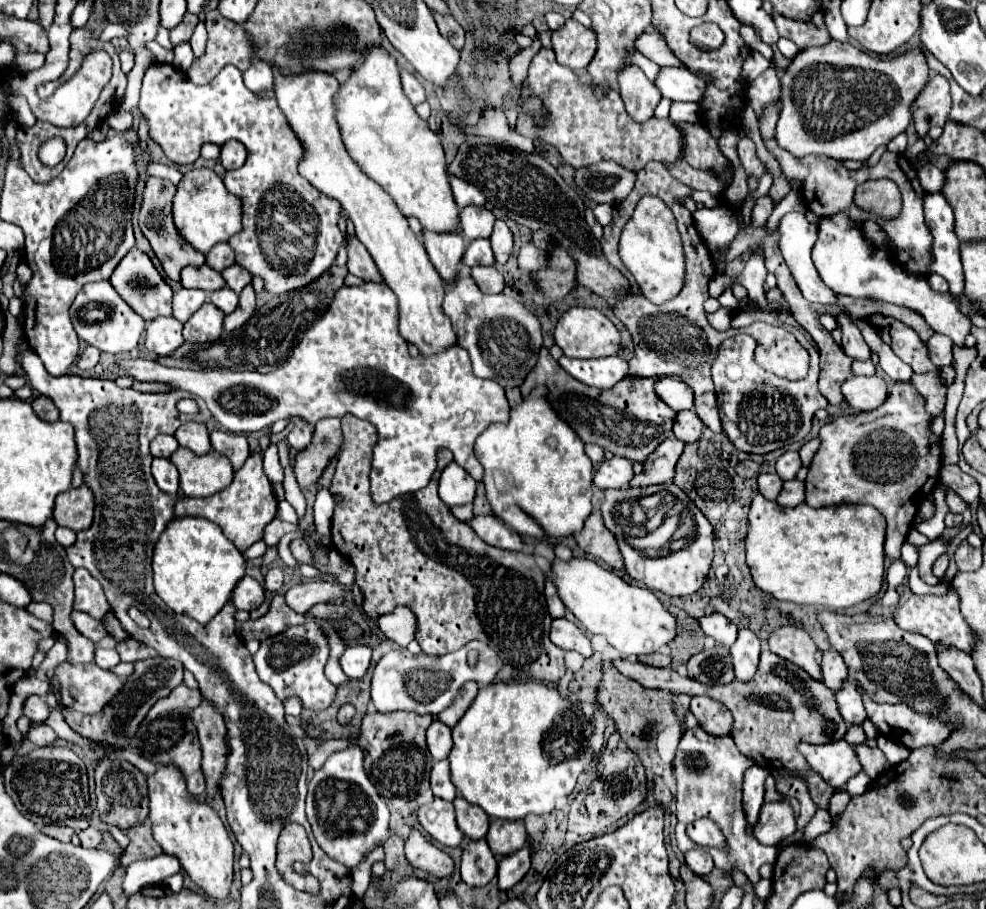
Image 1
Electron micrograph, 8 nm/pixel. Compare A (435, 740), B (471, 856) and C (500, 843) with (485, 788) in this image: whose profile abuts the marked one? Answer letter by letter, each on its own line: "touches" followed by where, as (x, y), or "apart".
A: touches (452, 743)
B: apart
C: touches (506, 819)

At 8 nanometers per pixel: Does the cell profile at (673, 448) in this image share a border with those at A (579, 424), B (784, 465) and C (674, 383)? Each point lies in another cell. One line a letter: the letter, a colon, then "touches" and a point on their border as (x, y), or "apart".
A: touches (656, 447)
B: apart
C: apart

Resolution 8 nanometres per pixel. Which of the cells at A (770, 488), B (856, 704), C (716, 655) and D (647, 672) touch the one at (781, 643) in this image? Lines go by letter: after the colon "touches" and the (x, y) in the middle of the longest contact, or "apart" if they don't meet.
A: apart
B: apart
C: apart
D: touches (793, 663)

